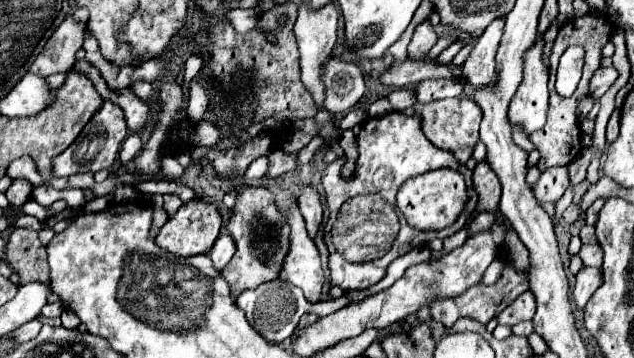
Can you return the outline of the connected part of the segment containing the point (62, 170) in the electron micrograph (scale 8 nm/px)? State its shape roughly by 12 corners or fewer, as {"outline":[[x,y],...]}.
{"outline":[[103,101],[53,159],[53,177],[109,169],[125,137],[123,109]]}

